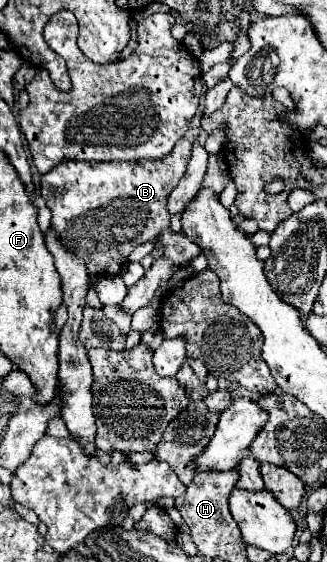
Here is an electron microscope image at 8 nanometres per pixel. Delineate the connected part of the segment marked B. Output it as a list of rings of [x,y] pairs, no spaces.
[[[182,138],[176,142],[166,158],[140,160],[140,162],[64,162],[54,170],[46,172],[40,180],[40,194],[52,212],[52,228],[58,230],[62,244],[86,262],[86,268],[94,276],[116,276],[122,270],[126,256],[140,244],[158,237],[156,250],[172,258],[176,266],[186,266],[200,254],[184,232],[173,232],[170,228],[170,214],[166,210],[166,200],[178,180],[184,176],[190,160],[192,144]]]

